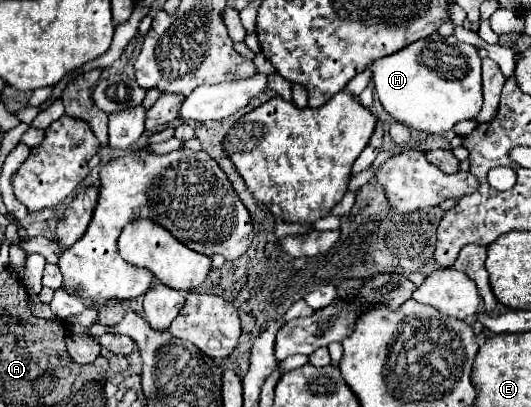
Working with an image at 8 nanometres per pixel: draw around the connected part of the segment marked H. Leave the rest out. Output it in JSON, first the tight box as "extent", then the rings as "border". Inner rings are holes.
{"extent":[369,33,481,133],"border":[[[439,33],[429,35],[427,39],[419,39],[403,47],[403,51],[395,51],[383,59],[375,59],[369,69],[373,73],[371,81],[375,85],[377,97],[385,111],[399,123],[417,131],[447,133],[455,123],[473,119],[481,111],[481,57],[477,55],[477,49],[473,45],[467,45],[455,37],[441,37]]]}

